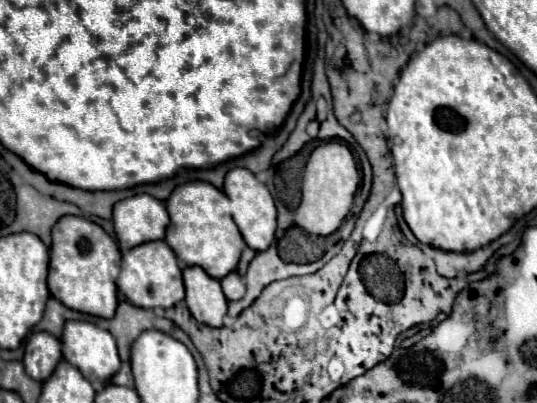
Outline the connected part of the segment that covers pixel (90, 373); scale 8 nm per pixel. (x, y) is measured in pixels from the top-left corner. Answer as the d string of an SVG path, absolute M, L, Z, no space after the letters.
M68 321L64 325L62 345L64 345L64 349L62 349L64 359L68 363L72 363L74 367L78 367L88 381L110 379L120 369L120 357L118 357L118 349L116 349L116 339L112 337L110 331L100 329L90 321Z

